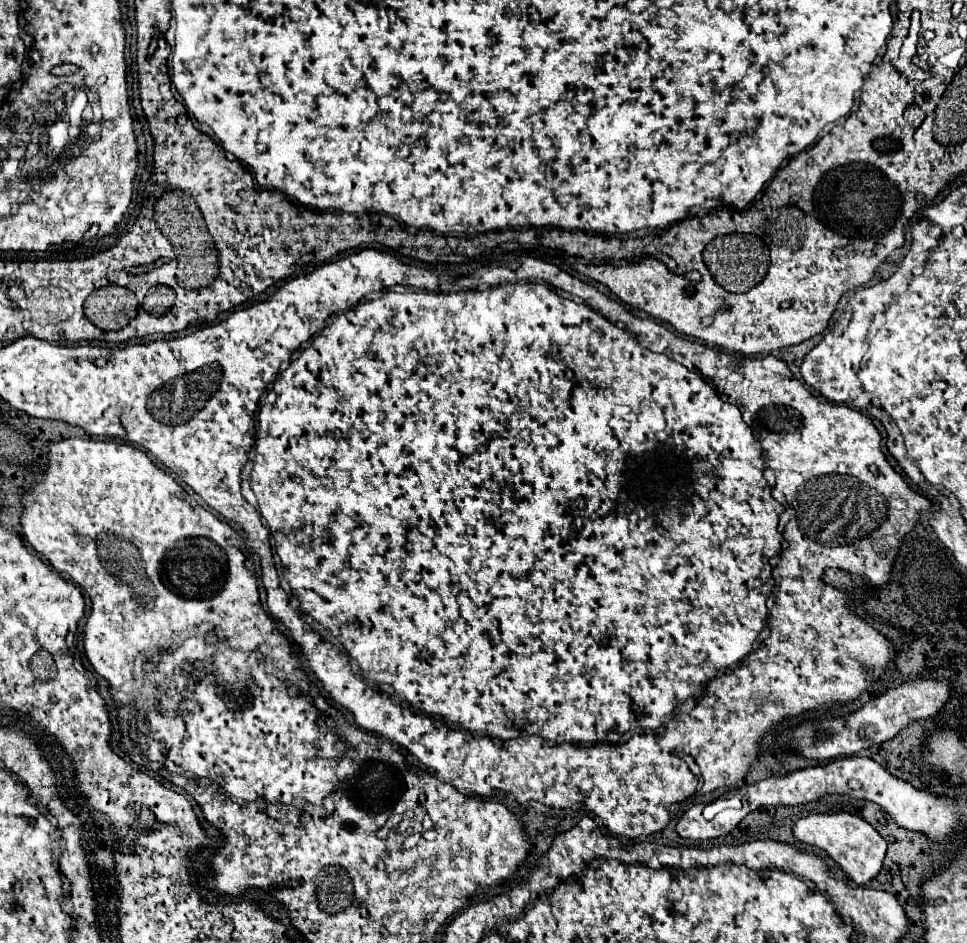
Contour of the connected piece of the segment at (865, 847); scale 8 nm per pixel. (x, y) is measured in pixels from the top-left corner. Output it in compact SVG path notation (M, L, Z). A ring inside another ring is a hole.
M847 812L809 814L807 818L799 818L795 822L793 834L797 840L825 850L845 870L845 874L851 876L851 880L857 882L859 886L867 884L883 868L887 842L881 838L881 834L869 822L865 822L863 818L859 818L855 814L847 814Z

